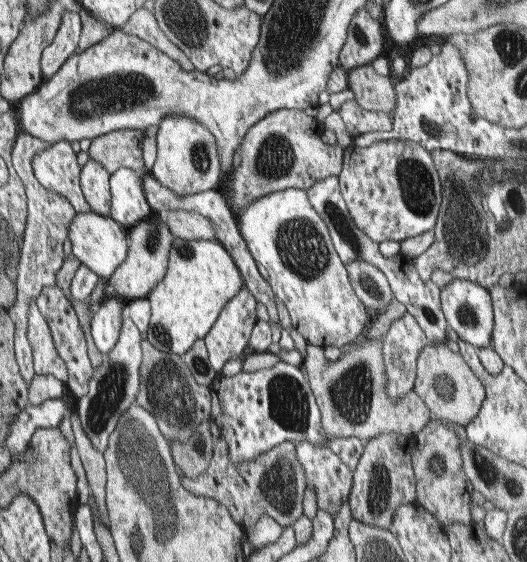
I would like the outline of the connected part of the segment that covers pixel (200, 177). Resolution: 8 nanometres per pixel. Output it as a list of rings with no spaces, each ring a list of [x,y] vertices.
[[[166,115],[159,124],[156,142],[157,157],[151,171],[162,186],[180,196],[219,188],[218,145],[215,136],[201,122],[186,115]]]

